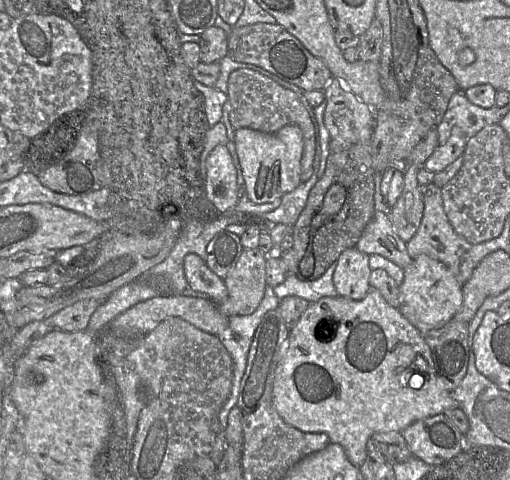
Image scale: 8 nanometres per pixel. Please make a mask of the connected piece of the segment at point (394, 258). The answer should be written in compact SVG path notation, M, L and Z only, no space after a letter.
M377 210L355 248L368 255L381 255L402 269L413 262L407 244L396 233L389 214Z

